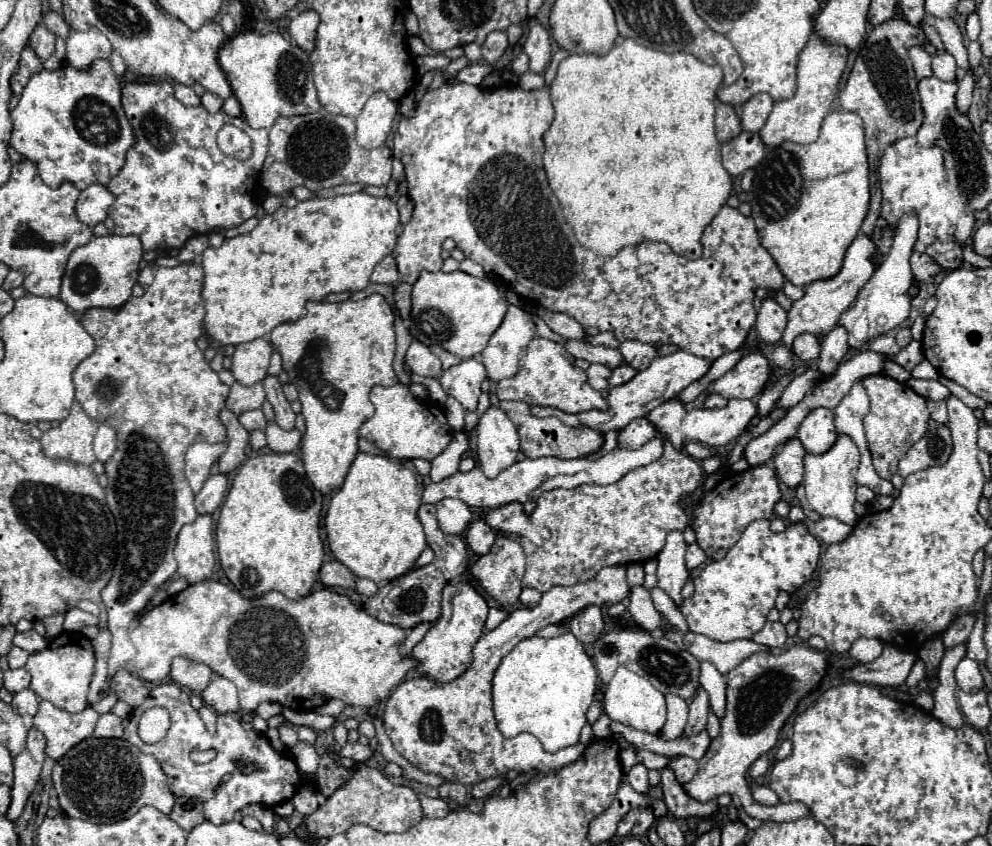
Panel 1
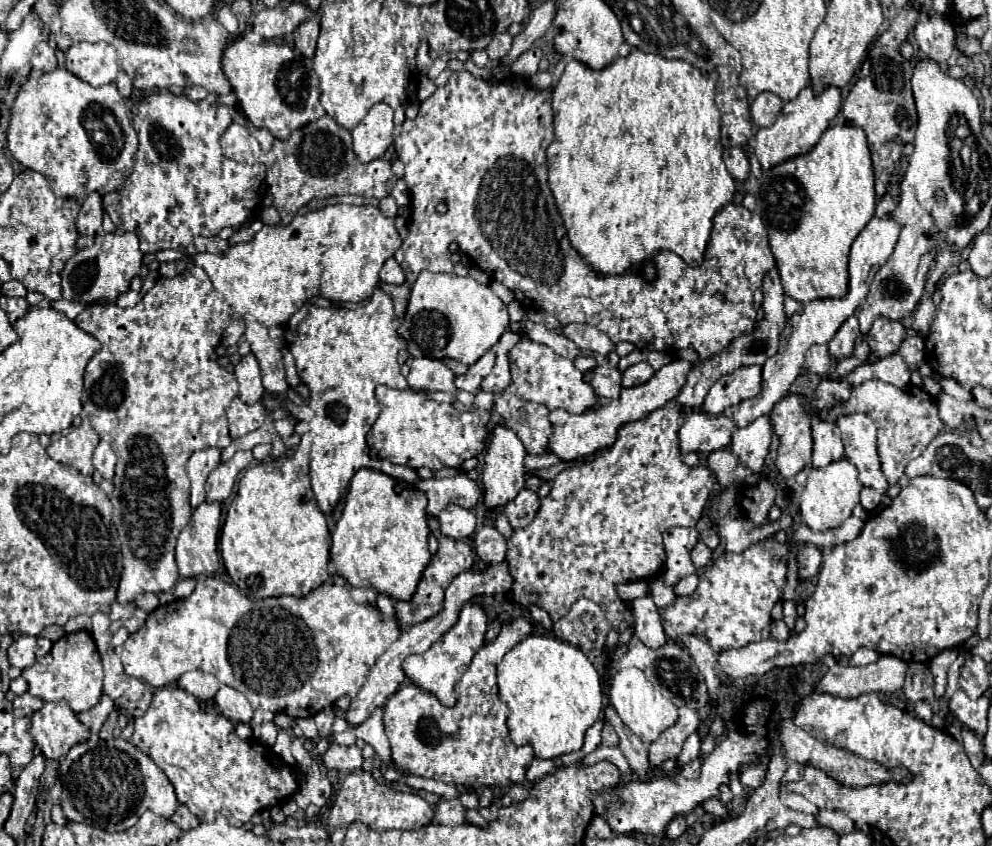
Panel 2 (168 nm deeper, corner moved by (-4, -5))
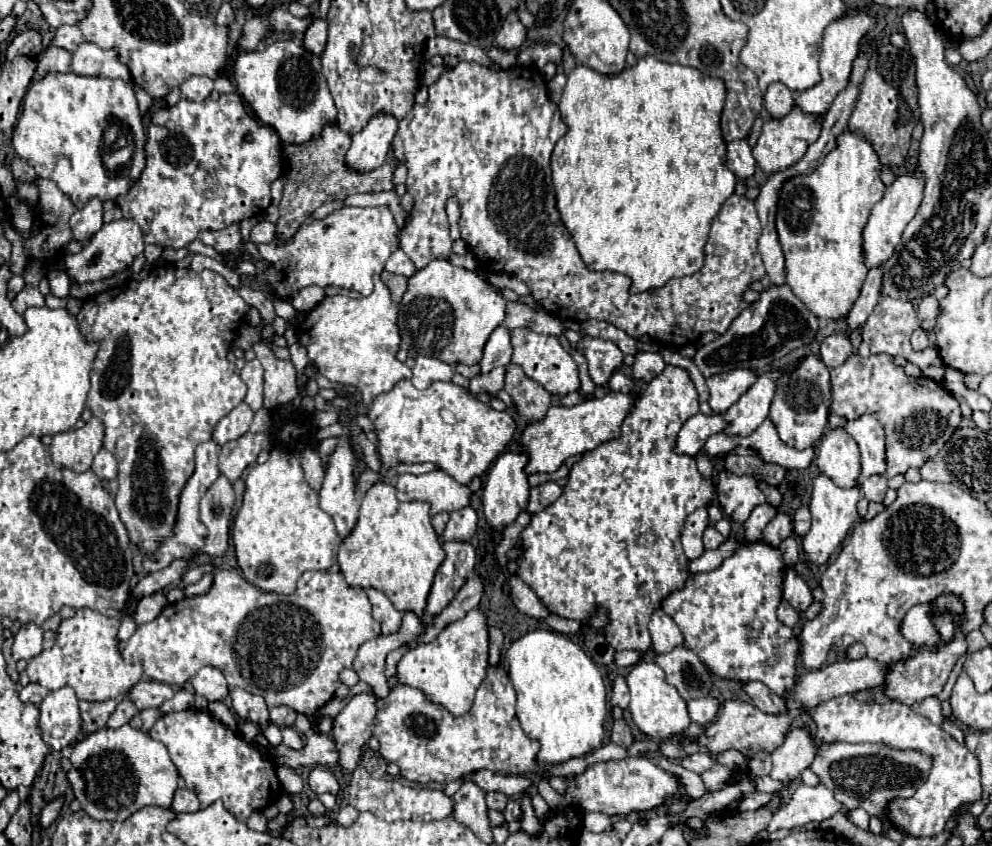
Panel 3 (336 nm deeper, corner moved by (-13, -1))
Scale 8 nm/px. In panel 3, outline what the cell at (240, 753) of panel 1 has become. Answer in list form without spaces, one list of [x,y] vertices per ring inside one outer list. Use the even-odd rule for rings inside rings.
[[[186,709],[166,713],[150,729],[150,737],[166,745],[180,777],[186,787],[198,795],[202,807],[222,799],[228,813],[232,813],[238,821],[246,821],[250,813],[266,809],[282,795],[282,785],[276,777],[272,761],[206,711]]]

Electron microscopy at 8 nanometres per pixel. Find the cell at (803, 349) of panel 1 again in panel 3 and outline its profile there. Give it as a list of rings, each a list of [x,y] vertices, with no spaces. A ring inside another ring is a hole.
[[[830,335],[820,345],[820,357],[826,367],[838,367],[852,355],[852,343],[846,335]]]

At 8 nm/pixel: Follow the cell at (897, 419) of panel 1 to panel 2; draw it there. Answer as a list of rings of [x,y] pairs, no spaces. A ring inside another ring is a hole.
[[[867,381],[855,387],[851,399],[835,407],[833,413],[865,413],[877,425],[877,449],[881,469],[889,485],[897,485],[897,481],[905,475],[907,463],[923,453],[923,449],[929,445],[929,441],[939,433],[943,425],[937,415],[935,397],[931,397],[925,389],[915,385],[905,385],[899,389],[881,381]]]

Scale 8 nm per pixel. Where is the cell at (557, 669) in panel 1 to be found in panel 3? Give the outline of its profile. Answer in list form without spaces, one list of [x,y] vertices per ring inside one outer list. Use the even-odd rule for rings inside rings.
[[[536,629],[506,651],[508,675],[516,691],[516,715],[524,733],[540,743],[538,763],[562,763],[598,749],[604,739],[606,687],[594,661],[580,645],[556,631]]]

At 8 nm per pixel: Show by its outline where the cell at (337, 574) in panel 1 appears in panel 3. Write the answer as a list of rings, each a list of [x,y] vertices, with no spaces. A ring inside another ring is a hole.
[[[366,589],[368,597],[370,597],[370,603],[374,607],[374,619],[380,623],[382,627],[382,635],[392,635],[396,633],[400,627],[396,627],[400,623],[400,611],[390,603],[390,599],[376,591],[376,589]]]

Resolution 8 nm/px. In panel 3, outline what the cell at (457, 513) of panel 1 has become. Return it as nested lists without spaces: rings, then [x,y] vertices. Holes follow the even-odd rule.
[[[472,507],[452,511],[442,533],[442,541],[470,541],[477,529],[478,516]]]

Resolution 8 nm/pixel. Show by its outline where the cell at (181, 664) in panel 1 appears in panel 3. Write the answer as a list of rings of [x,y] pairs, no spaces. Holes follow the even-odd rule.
[[[202,667],[192,677],[192,687],[198,695],[202,695],[208,701],[222,701],[228,695],[226,677],[214,667]]]

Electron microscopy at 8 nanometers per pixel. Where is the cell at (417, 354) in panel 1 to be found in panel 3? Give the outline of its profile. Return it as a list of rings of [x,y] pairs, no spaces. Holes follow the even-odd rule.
[[[416,357],[412,369],[412,385],[416,389],[426,389],[434,381],[450,381],[454,377],[454,367],[434,359],[434,357]]]

